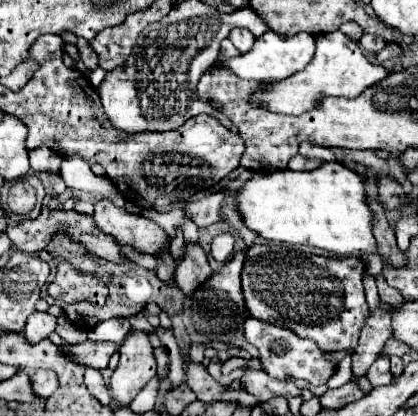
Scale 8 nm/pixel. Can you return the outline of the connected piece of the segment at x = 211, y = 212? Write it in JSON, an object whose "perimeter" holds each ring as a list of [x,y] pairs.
{"perimeter":[[[217,191],[217,193],[211,193],[211,195],[205,195],[203,199],[197,199],[197,201],[191,201],[183,207],[185,215],[189,219],[193,219],[193,223],[203,229],[203,227],[209,227],[217,221],[221,221],[219,217],[219,207],[221,207],[221,201],[225,199],[223,191]]]}

